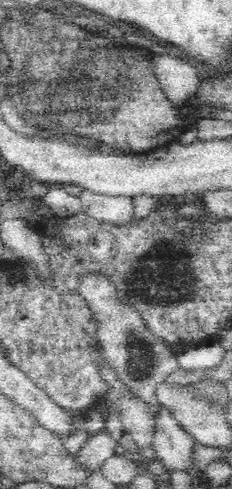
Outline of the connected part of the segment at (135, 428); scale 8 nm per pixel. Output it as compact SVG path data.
M104 366L103 378L110 383L111 391L107 391L106 403L114 403L119 407L120 419L124 429L141 449L151 447L154 440L155 419L150 416L148 407L130 395L116 379L116 373L110 366Z

